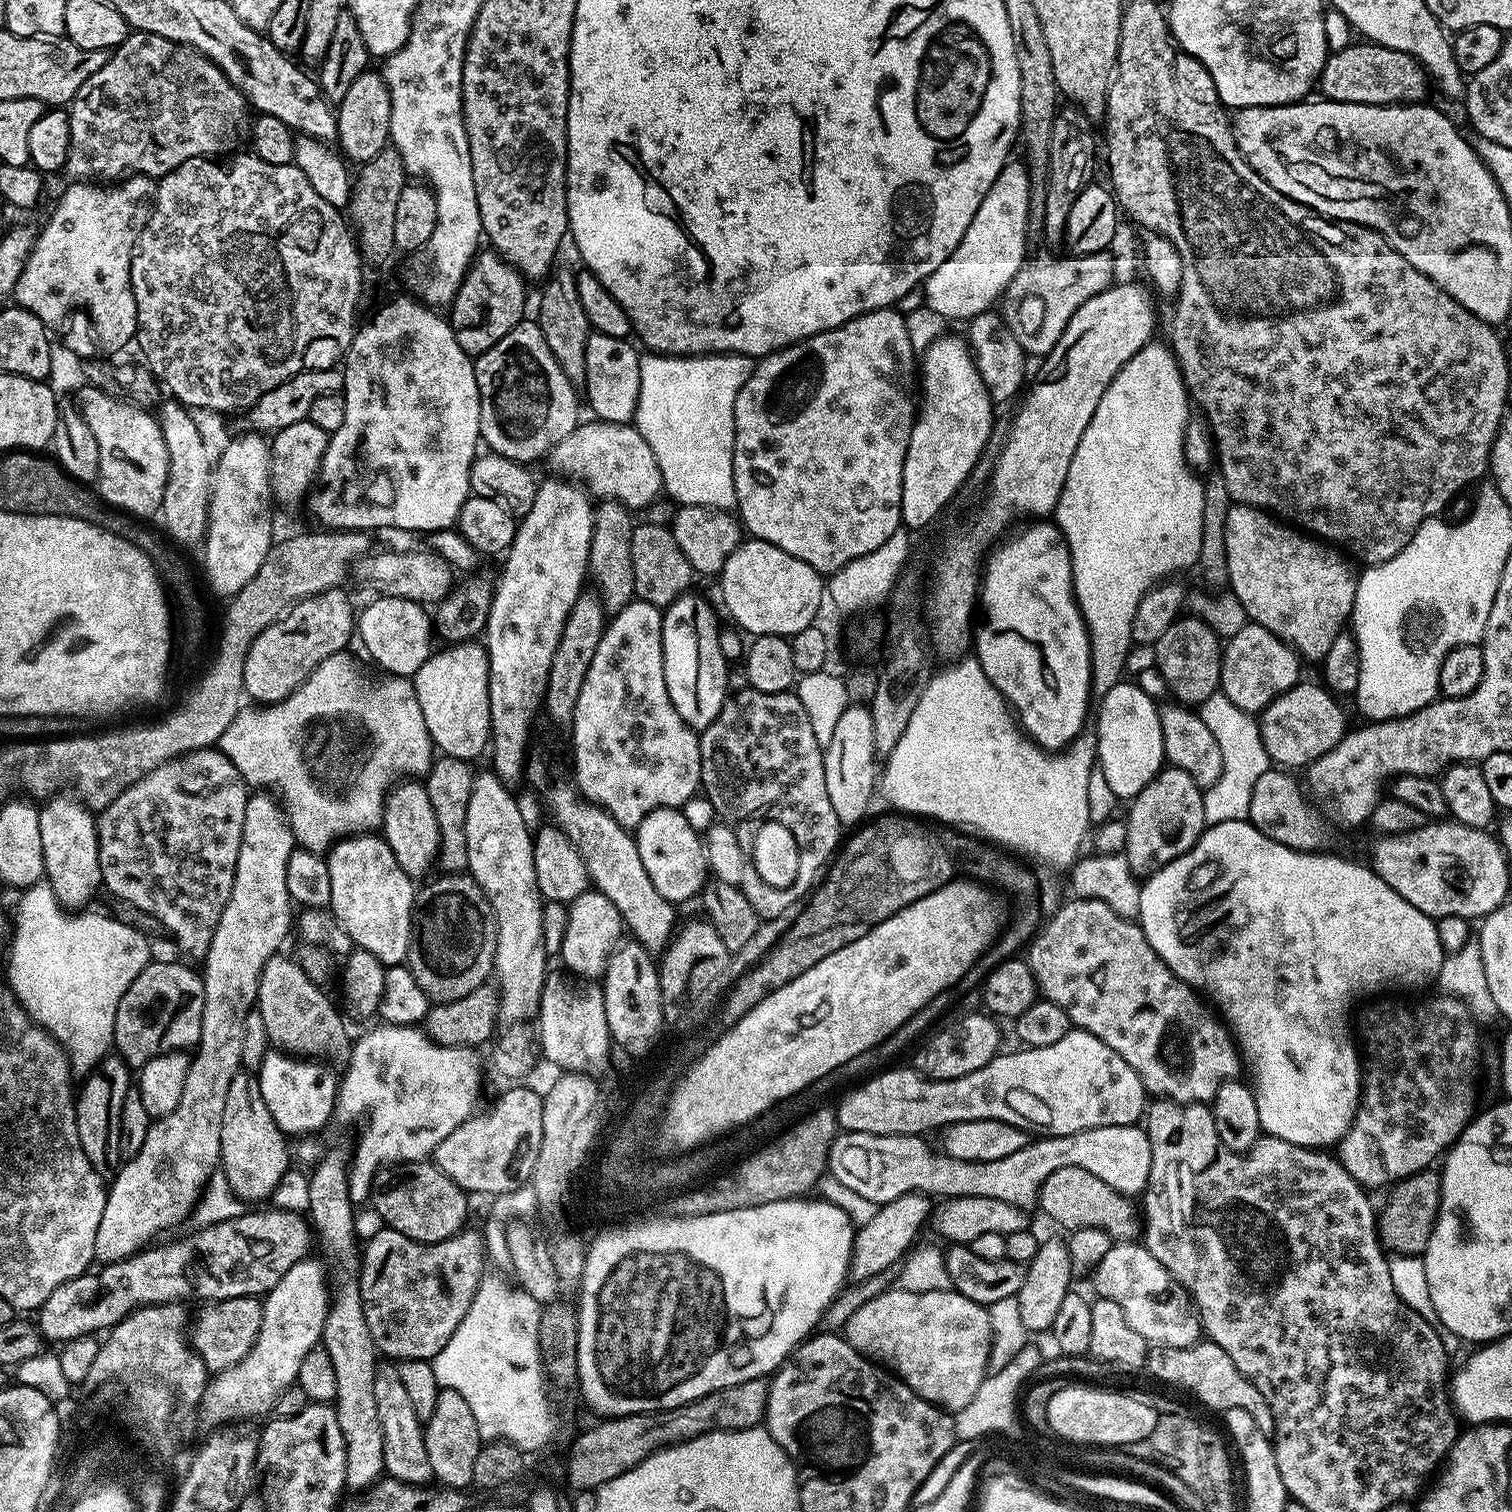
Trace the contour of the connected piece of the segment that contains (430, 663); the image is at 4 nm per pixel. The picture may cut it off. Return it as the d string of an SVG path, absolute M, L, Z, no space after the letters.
M471 640L464 641L458 644L451 644L444 647L444 650L437 649L428 660L419 667L419 670L415 672L412 677L412 688L415 690L415 696L418 698L418 704L420 705L423 712L423 720L426 722L426 728L428 730L428 735L432 739L433 745L439 750L441 755L446 755L459 760L473 761L483 749L487 749L490 733L491 724L489 722L489 692L487 688L488 680L488 654L484 649L483 643Z

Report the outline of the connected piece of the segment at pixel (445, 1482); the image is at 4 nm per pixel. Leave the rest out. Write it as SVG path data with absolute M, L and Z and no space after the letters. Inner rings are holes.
M440 1388L434 1402L434 1412L423 1429L433 1477L443 1487L467 1489L472 1484L474 1458L478 1458L482 1441L478 1422L474 1422L474 1414L470 1414L466 1398L449 1388Z

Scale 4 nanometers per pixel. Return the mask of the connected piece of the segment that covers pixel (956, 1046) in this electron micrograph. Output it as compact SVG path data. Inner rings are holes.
M983 1011L964 1016L960 1024L952 1024L941 1032L936 1032L928 1040L928 1045L916 1056L914 1067L926 1080L953 1080L974 1070L982 1070L1001 1051L1000 1028L997 1017Z

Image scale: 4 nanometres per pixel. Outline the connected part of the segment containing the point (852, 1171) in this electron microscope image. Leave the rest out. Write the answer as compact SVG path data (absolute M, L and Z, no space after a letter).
M1098 1126L1065 1136L1045 1135L1033 1139L1022 1150L1014 1150L998 1162L966 1162L934 1152L923 1135L887 1136L865 1132L841 1131L828 1151L827 1171L877 1206L893 1202L911 1192L929 1198L977 1196L998 1198L1025 1210L1037 1207L1042 1182L1054 1170L1078 1168L1102 1178L1106 1186L1126 1197L1136 1198L1143 1193L1150 1178L1150 1138L1143 1127Z

